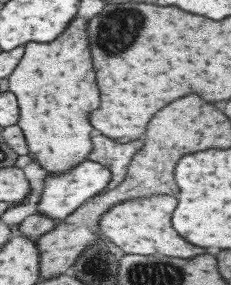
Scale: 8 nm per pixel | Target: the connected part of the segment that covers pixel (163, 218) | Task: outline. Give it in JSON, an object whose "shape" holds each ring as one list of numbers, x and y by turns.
{"shape":[[168,194,118,201,100,215,98,227,104,236,125,254,142,256,162,254,162,256,172,256,172,258,190,258,190,256,204,254,202,248,188,244,172,230,170,214,172,214,174,206,176,206,176,198,168,196]]}

